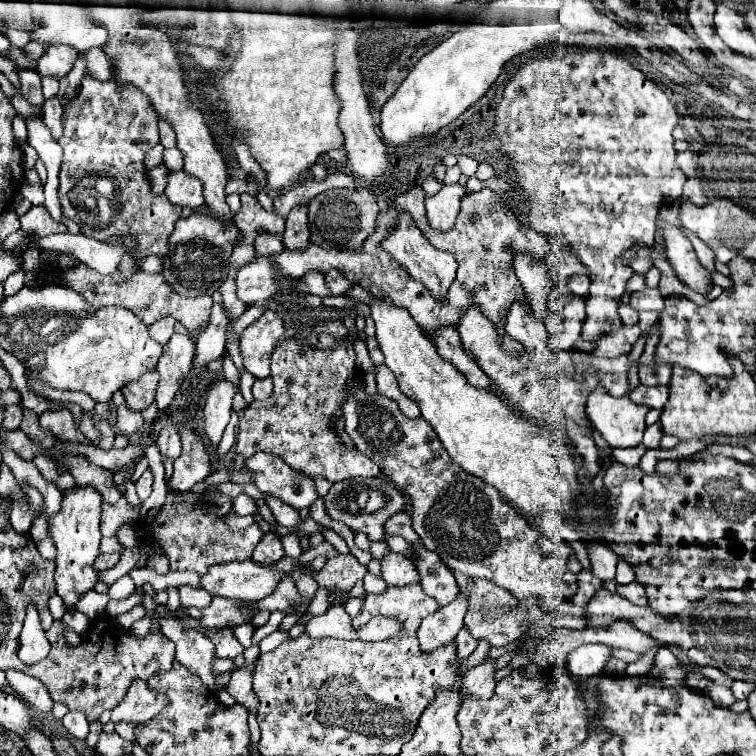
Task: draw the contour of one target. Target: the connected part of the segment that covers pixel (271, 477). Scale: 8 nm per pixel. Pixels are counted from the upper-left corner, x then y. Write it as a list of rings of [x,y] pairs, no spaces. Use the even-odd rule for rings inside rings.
[[[256,453],[254,457],[246,459],[244,469],[252,473],[252,481],[262,493],[276,495],[298,511],[310,507],[318,497],[314,481],[304,473],[288,469],[280,457]]]

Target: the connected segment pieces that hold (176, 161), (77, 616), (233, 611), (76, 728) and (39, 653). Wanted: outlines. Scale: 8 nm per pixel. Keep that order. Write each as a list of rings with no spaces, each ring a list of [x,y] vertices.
[[[176,147],[164,149],[164,153],[162,153],[162,163],[164,163],[170,171],[182,169],[182,157],[180,157],[180,151],[178,151]]]
[[[76,612],[76,613],[65,613],[62,621],[76,633],[84,633],[89,625],[90,625],[90,618],[86,615]]]
[[[214,597],[212,603],[206,609],[202,609],[202,617],[198,621],[200,627],[216,631],[228,627],[228,623],[246,623],[248,619],[252,619],[252,615],[254,613],[252,609],[248,609],[246,601],[224,601],[222,597]]]
[[[82,711],[66,713],[62,723],[64,723],[64,727],[68,729],[70,735],[74,735],[76,739],[86,739],[86,735],[88,735],[88,721],[86,721]]]
[[[28,605],[26,619],[24,619],[24,629],[22,629],[22,635],[20,635],[18,657],[24,663],[34,665],[34,663],[42,661],[48,653],[50,653],[50,643],[48,643],[48,639],[44,635],[44,629],[40,625],[36,605]]]

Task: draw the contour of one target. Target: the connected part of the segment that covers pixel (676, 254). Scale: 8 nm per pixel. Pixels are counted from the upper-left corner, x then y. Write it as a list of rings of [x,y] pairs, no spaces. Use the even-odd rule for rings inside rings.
[[[658,219],[658,225],[664,229],[664,237],[666,237],[666,255],[672,263],[672,269],[676,271],[678,279],[690,287],[692,291],[700,293],[700,295],[708,295],[712,289],[712,275],[710,271],[706,271],[694,249],[692,243],[684,237],[682,229]]]

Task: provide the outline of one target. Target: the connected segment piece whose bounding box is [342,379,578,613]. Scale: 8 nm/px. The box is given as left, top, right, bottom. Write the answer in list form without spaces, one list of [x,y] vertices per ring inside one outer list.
[[[362,379],[354,383],[352,397],[348,397],[348,401],[342,405],[342,413],[346,419],[346,433],[354,441],[356,449],[368,455],[372,461],[376,461],[376,465],[384,469],[384,475],[398,485],[396,489],[400,489],[404,495],[410,497],[414,507],[412,511],[414,531],[420,535],[426,549],[436,551],[440,555],[440,559],[446,563],[448,569],[460,571],[468,577],[490,579],[496,585],[508,589],[518,601],[536,597],[540,609],[544,609],[546,613],[554,613],[562,601],[574,597],[578,581],[576,575],[570,573],[566,565],[570,557],[570,547],[560,541],[548,539],[536,529],[532,529],[524,521],[524,517],[516,513],[492,485],[464,473],[464,469],[460,469],[448,457],[446,449],[440,445],[440,439],[436,437],[436,433],[432,433],[430,425],[422,417],[406,419],[400,413],[398,405],[382,397],[380,393],[376,393],[376,397],[370,399],[364,391]]]

